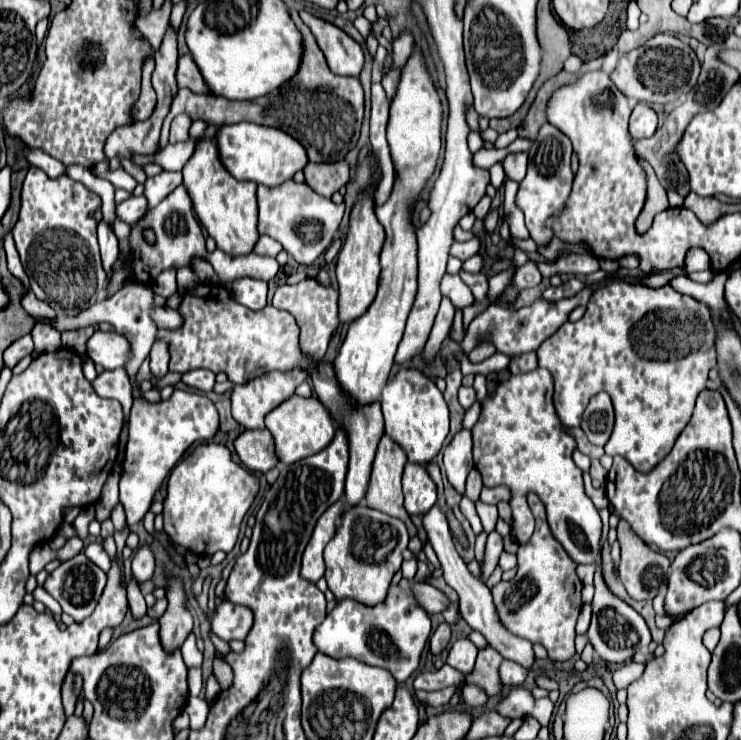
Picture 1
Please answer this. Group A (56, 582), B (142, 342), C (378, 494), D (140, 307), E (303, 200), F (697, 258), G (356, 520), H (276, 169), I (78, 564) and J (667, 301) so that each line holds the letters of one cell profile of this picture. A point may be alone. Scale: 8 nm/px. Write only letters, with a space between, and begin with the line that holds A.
A I
B D
C
E
F
G
H
J

